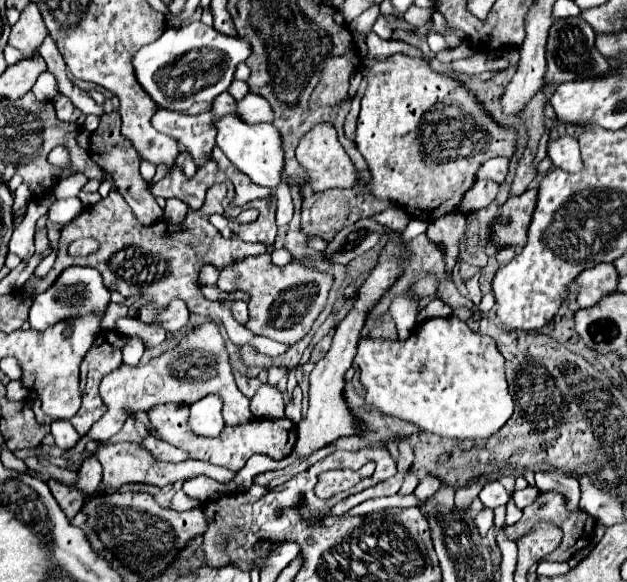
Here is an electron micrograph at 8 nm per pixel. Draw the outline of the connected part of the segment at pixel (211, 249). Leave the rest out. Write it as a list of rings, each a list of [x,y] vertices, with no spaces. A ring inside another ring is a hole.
[[[215,184],[207,190],[203,208],[189,212],[189,216],[185,218],[183,224],[173,226],[169,222],[157,222],[153,226],[141,226],[131,210],[131,206],[125,202],[125,198],[117,190],[111,190],[111,194],[107,198],[103,198],[95,206],[85,208],[79,214],[79,218],[75,218],[75,222],[61,228],[61,240],[59,240],[59,250],[57,250],[57,260],[53,264],[53,270],[43,280],[35,280],[35,278],[31,280],[35,286],[35,292],[37,294],[47,292],[55,284],[55,280],[61,276],[61,272],[67,270],[69,266],[91,266],[101,272],[101,278],[103,278],[103,284],[107,290],[115,290],[115,292],[123,294],[125,298],[143,294],[145,302],[153,302],[157,306],[167,306],[171,300],[179,298],[187,304],[191,314],[201,314],[205,318],[219,318],[219,322],[223,322],[223,326],[227,330],[227,336],[237,346],[251,344],[267,356],[283,354],[289,346],[283,346],[283,344],[263,338],[263,336],[255,336],[251,330],[243,328],[233,318],[233,314],[229,314],[227,308],[223,310],[221,302],[211,302],[201,294],[199,272],[209,262],[217,270],[223,270],[225,266],[229,266],[233,262],[239,262],[243,258],[257,256],[257,254],[265,252],[263,244],[247,244],[239,239],[225,238],[219,234],[219,230],[215,226],[211,226],[209,216],[223,214],[224,209],[221,203],[225,196],[227,196],[227,186]],[[157,228],[163,228],[163,234]],[[85,236],[97,238],[101,242],[99,252],[91,254],[91,258],[71,258],[67,254],[67,246],[73,240],[85,238]]]

